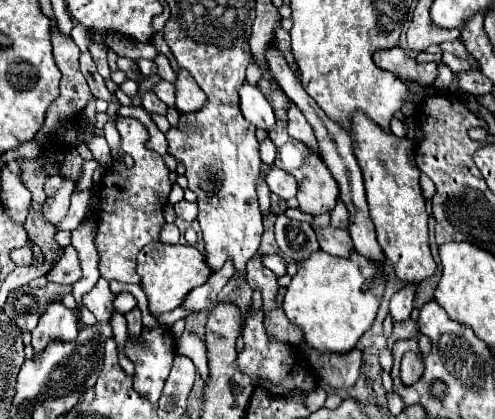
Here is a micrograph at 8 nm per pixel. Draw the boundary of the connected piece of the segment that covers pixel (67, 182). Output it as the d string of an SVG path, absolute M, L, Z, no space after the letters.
M64 176L64 184L58 188L58 192L44 202L44 206L42 206L44 216L46 216L52 224L60 222L60 220L66 216L68 206L70 206L70 194L72 194L72 192L74 192L74 182Z

